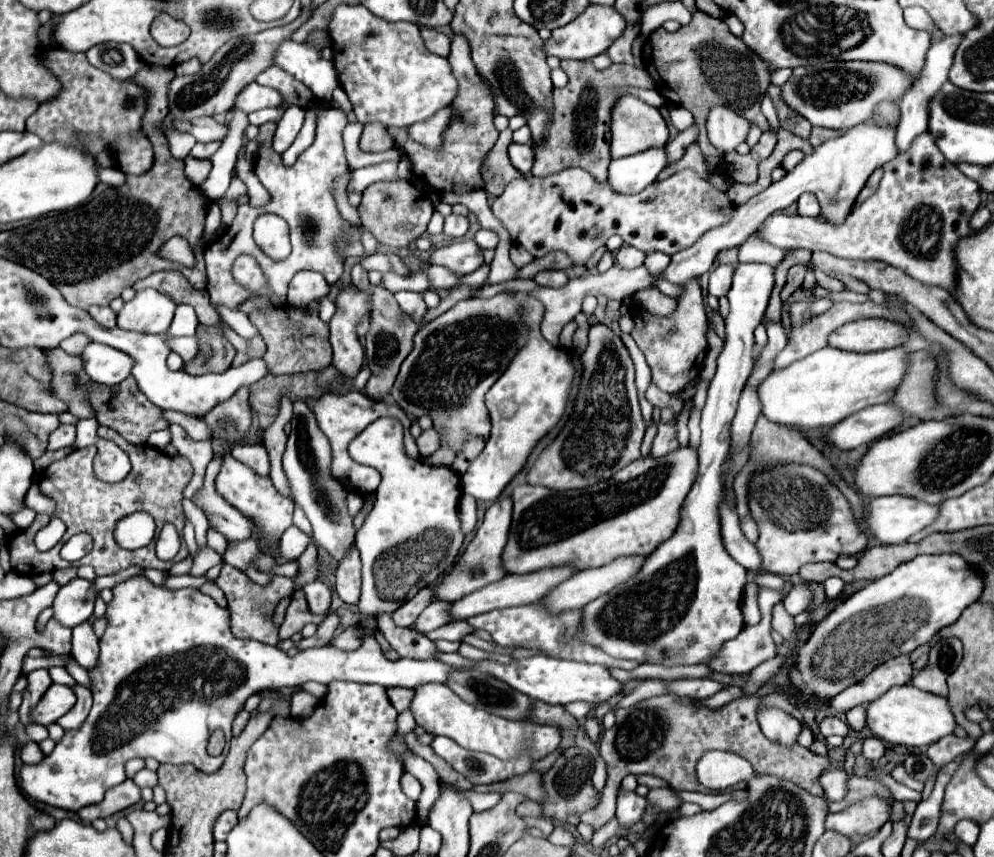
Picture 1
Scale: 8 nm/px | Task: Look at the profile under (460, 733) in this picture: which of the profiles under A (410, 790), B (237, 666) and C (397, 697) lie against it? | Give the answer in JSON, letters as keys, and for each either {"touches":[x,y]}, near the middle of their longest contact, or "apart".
{"A":"apart","B":{"touches":[429,682]},"C":{"touches":[411,699]}}

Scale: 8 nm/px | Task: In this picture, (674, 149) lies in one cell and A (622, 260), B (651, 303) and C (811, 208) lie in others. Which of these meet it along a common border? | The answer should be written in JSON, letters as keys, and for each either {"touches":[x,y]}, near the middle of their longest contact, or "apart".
{"A":"apart","B":"apart","C":"apart"}

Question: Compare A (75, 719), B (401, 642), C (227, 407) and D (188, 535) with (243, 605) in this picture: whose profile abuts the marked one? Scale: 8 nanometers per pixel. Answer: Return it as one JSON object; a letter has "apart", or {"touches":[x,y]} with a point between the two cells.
{"A":"apart","B":"apart","C":"apart","D":"apart"}

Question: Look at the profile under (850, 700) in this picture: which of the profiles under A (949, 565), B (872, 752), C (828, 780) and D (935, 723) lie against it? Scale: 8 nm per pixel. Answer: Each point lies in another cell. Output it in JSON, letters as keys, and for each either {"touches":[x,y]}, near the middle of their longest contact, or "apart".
{"A":{"touches":[868,674]},"B":"apart","C":"apart","D":{"touches":[886,691]}}

